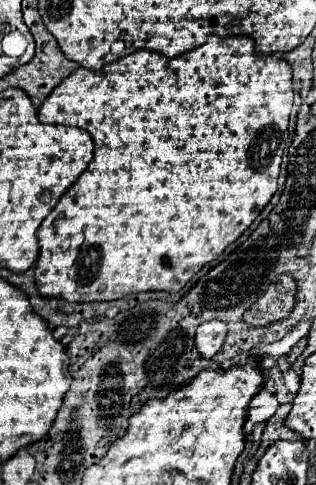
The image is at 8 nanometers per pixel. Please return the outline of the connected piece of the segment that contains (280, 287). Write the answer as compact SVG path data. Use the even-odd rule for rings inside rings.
M278 276L274 284L252 304L252 308L244 314L244 320L250 326L262 326L268 322L276 322L286 318L294 306L296 282L290 276Z

